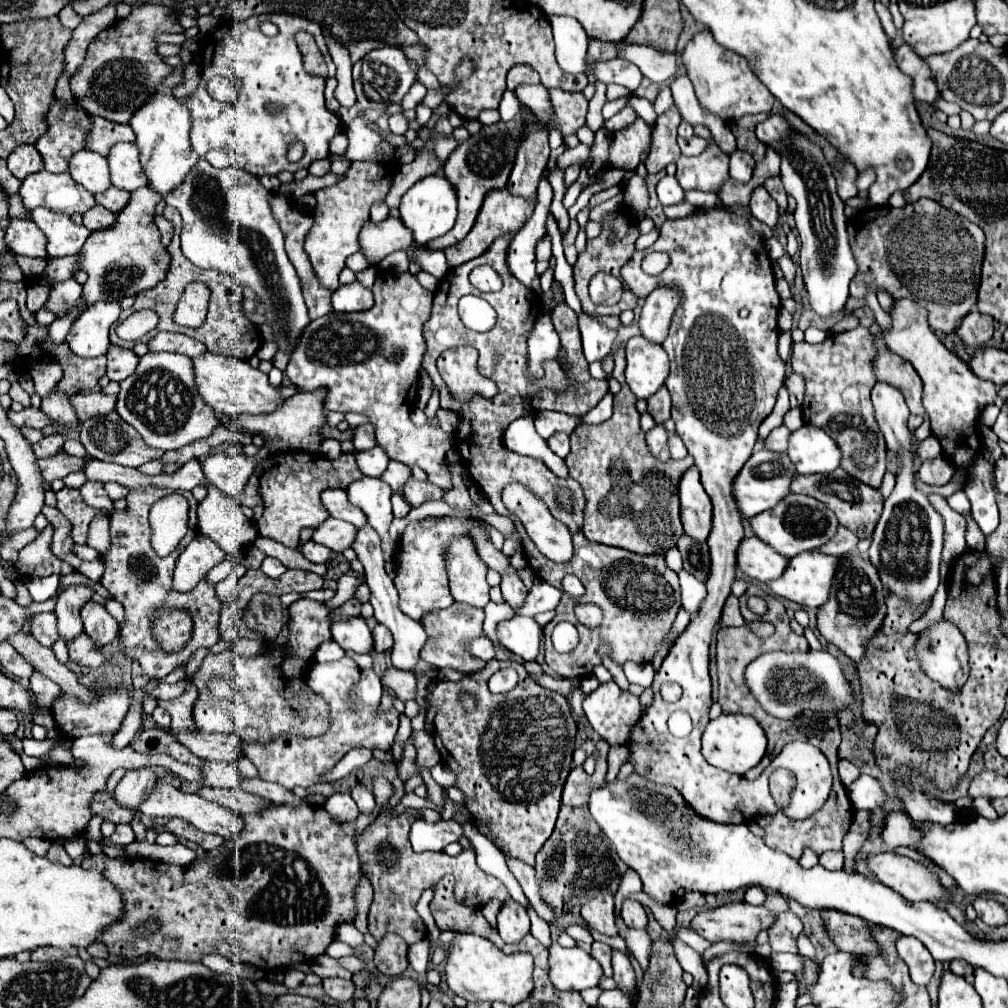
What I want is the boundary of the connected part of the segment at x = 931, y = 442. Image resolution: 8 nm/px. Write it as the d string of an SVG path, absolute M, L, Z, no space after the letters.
M930 434L926 440L916 444L916 452L914 454L916 454L918 462L926 462L926 460L932 460L932 458L940 458L944 454L944 450L940 446L940 440L934 434Z

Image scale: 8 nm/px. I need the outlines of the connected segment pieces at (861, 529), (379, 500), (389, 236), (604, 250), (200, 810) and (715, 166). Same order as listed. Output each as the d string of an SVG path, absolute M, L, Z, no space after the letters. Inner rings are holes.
M836 468L832 474L796 474L796 478L792 478L792 492L796 494L806 494L812 496L820 502L824 502L836 516L840 526L846 526L848 530L852 530L858 538L866 538L872 534L880 514L882 514L882 498L880 492L854 480L850 474L846 474L842 468Z
M364 476L362 480L352 482L346 492L348 500L366 514L368 524L380 534L385 563L391 563L397 548L396 542L388 535L388 526L394 518L390 506L392 488L380 478Z
M388 216L382 222L368 220L360 230L360 252L366 256L370 266L376 266L390 252L406 250L414 240L412 232L400 222L400 218Z
M618 216L618 218L612 222L610 232L608 232L608 228L604 228L598 238L588 240L586 250L578 256L578 260L576 260L576 264L574 264L576 294L578 294L578 298L580 298L580 302L582 302L582 310L584 310L586 314L592 314L592 316L608 316L608 314L614 314L614 316L618 316L618 314L624 312L624 310L634 310L634 308L636 308L638 296L632 294L632 292L626 290L626 288L624 288L622 300L620 300L618 304L614 304L614 306L596 306L596 304L592 304L592 300L590 300L590 296L588 296L588 282L590 282L590 278L592 278L596 272L608 272L608 274L614 274L614 276L620 278L622 266L632 258L634 240L636 240L636 222L632 222L628 216ZM608 236L614 236L614 242L608 242Z
M160 784L160 786L154 786L152 794L148 796L146 802L140 804L138 808L142 814L150 816L150 818L180 818L188 824L192 824L194 828L202 830L202 832L210 832L210 834L220 834L224 836L226 840L228 838L236 838L240 834L240 830L244 828L244 822L238 814L230 812L230 810L224 810L222 806L214 804L214 802L208 802L196 794L186 794L186 792L180 792L178 788L170 786L170 784Z
M696 126L694 132L696 136L708 140L708 148L696 158L682 156L676 162L678 166L676 178L684 190L702 190L702 192L718 194L722 184L730 180L730 170L728 170L730 156L716 146L716 140L706 128Z

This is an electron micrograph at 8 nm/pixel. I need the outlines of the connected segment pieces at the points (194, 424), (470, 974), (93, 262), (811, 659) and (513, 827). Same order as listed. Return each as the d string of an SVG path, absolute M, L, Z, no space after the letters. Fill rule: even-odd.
M168 352L140 358L136 372L120 382L116 412L144 436L148 446L164 452L180 450L182 446L208 436L218 426L212 408L196 392L190 358Z
M458 932L456 938L450 942L444 962L444 976L448 988L462 996L468 1002L506 1002L510 1006L520 1004L532 992L532 956L526 952L520 954L504 954L494 942L488 938Z
M148 186L134 190L130 194L128 206L116 214L116 226L108 230L96 230L88 236L88 242L82 246L80 256L64 256L48 260L44 276L52 282L70 278L74 264L80 264L80 270L88 274L84 284L84 298L88 304L98 300L120 300L124 296L134 296L142 290L154 288L166 278L170 268L170 256L160 244L160 232L154 226L154 206L160 202L160 194L152 192Z
M824 650L808 652L768 652L746 668L746 684L760 706L776 718L792 718L802 710L838 710L850 706L852 690L844 678L840 662Z
M490 660L484 670L466 676L460 682L438 680L428 708L436 710L434 716L434 744L442 756L442 762L454 772L456 788L464 792L466 808L474 818L484 818L488 822L488 838L496 842L496 846L508 856L516 860L524 860L526 864L534 866L536 852L542 844L550 838L556 816L560 810L560 796L566 782L570 768L566 766L564 758L572 758L574 754L574 740L576 740L576 724L570 712L566 698L558 692L546 690L538 686L522 664L518 662L498 662ZM500 668L514 668L520 676L516 688L504 694L492 694L488 690L488 678L498 672ZM468 690L476 694L478 708L476 712L464 712L458 702L458 692Z

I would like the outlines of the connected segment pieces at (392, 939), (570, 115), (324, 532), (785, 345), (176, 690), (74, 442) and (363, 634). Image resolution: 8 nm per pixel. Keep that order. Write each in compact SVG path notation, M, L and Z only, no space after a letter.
M386 934L374 952L376 968L386 976L400 976L408 966L406 950L408 944L398 934Z
M548 90L550 92L550 100L556 112L554 124L562 130L562 134L574 134L586 118L586 110L588 110L588 100L584 98L584 94L574 94L574 92L564 92L564 90Z
M326 518L312 534L312 540L330 548L332 552L342 552L346 550L356 536L356 528L344 520L336 520L336 518Z
M785 331L781 332L778 337L778 353L781 357L781 359L787 363L790 355L791 355L791 349L792 349L792 336L791 331Z
M184 678L178 684L166 684L166 682L162 682L156 690L152 690L152 696L154 698L176 698L176 696L180 696L184 692L184 684L186 682L190 682L190 678Z
M78 439L66 440L63 445L63 449L69 455L73 455L77 457L88 456L84 446L81 444L81 442Z
M348 618L344 622L332 624L332 638L344 648L358 654L366 654L372 648L372 634L364 618Z

